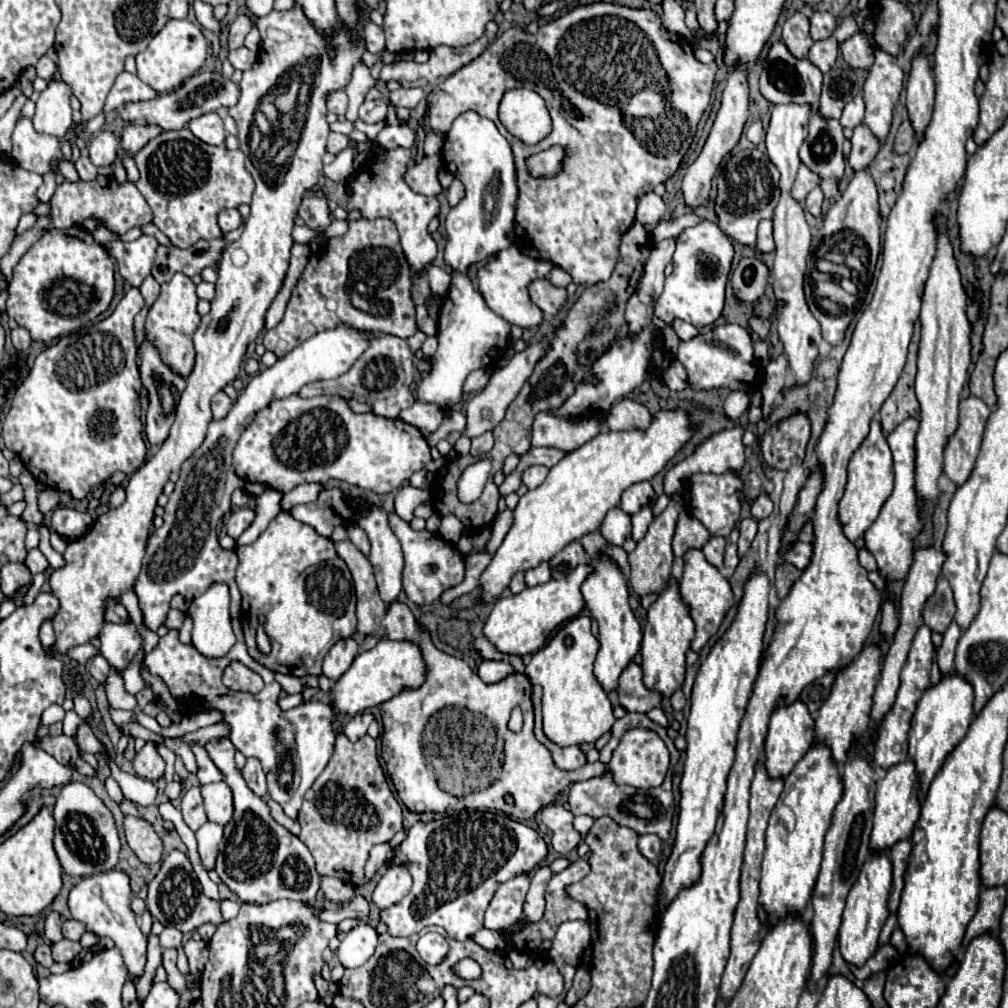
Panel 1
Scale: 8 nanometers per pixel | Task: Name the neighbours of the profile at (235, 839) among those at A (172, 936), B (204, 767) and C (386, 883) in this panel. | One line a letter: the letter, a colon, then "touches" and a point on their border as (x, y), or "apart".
A: apart
B: touches (213, 762)
C: apart

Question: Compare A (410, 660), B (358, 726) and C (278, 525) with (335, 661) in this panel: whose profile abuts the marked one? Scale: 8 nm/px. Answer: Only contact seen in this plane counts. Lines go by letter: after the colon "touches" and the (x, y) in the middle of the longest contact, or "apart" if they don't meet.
A: touches (348, 667)
B: apart
C: touches (342, 639)

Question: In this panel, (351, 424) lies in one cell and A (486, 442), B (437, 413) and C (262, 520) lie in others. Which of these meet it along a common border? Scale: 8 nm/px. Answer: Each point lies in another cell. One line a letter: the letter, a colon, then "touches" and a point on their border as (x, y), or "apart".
A: apart
B: touches (413, 425)
C: touches (276, 490)

